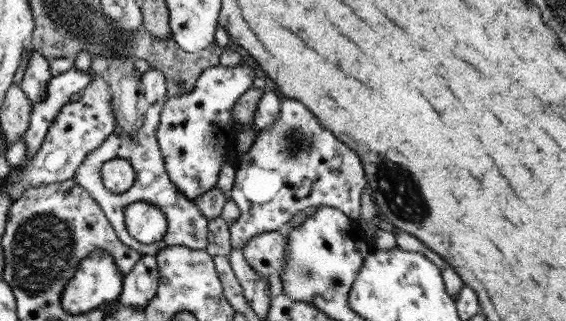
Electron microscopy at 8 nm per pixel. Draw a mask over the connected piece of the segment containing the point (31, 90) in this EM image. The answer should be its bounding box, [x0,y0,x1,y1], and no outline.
[21,50,52,104]

